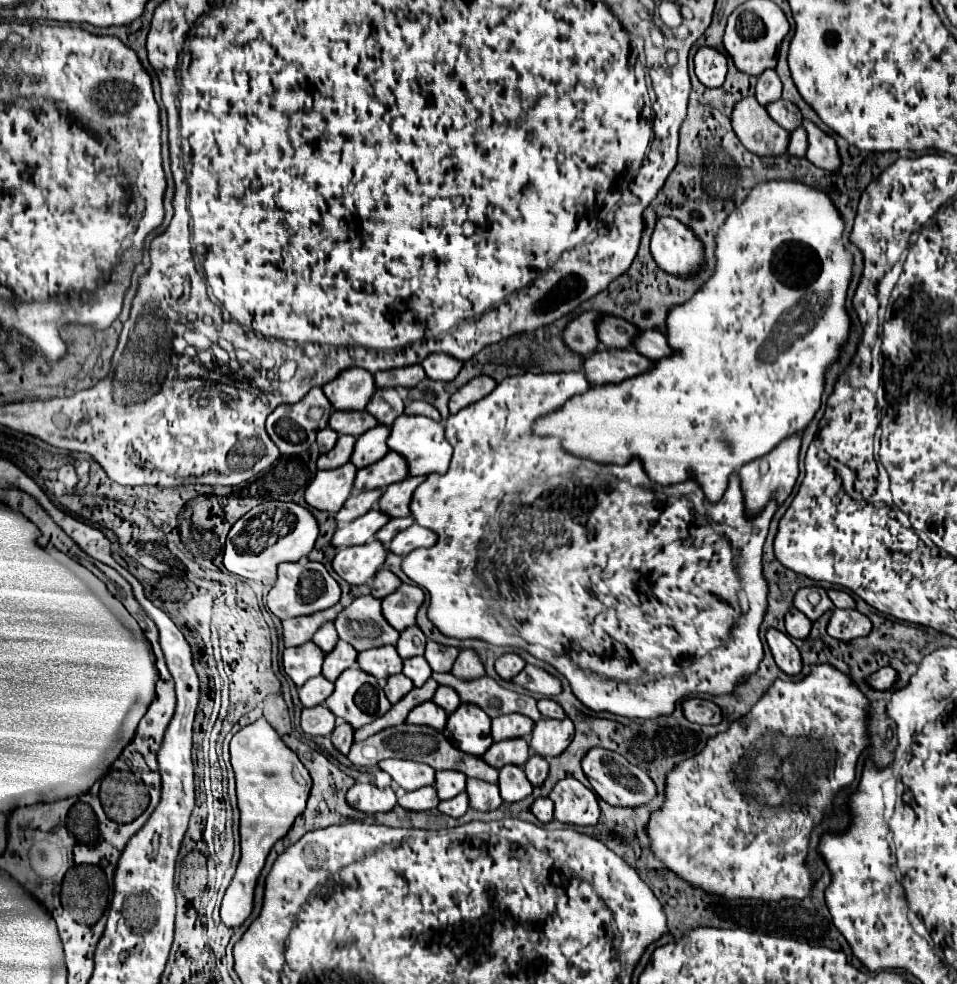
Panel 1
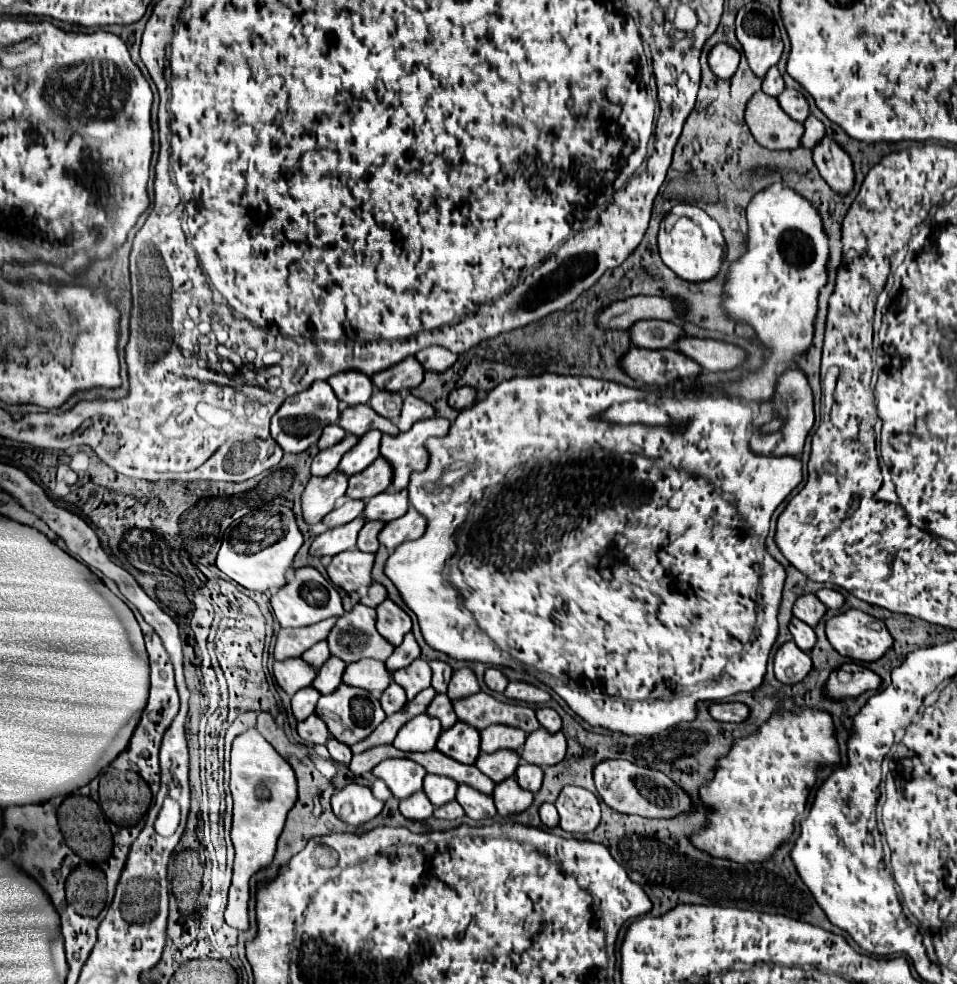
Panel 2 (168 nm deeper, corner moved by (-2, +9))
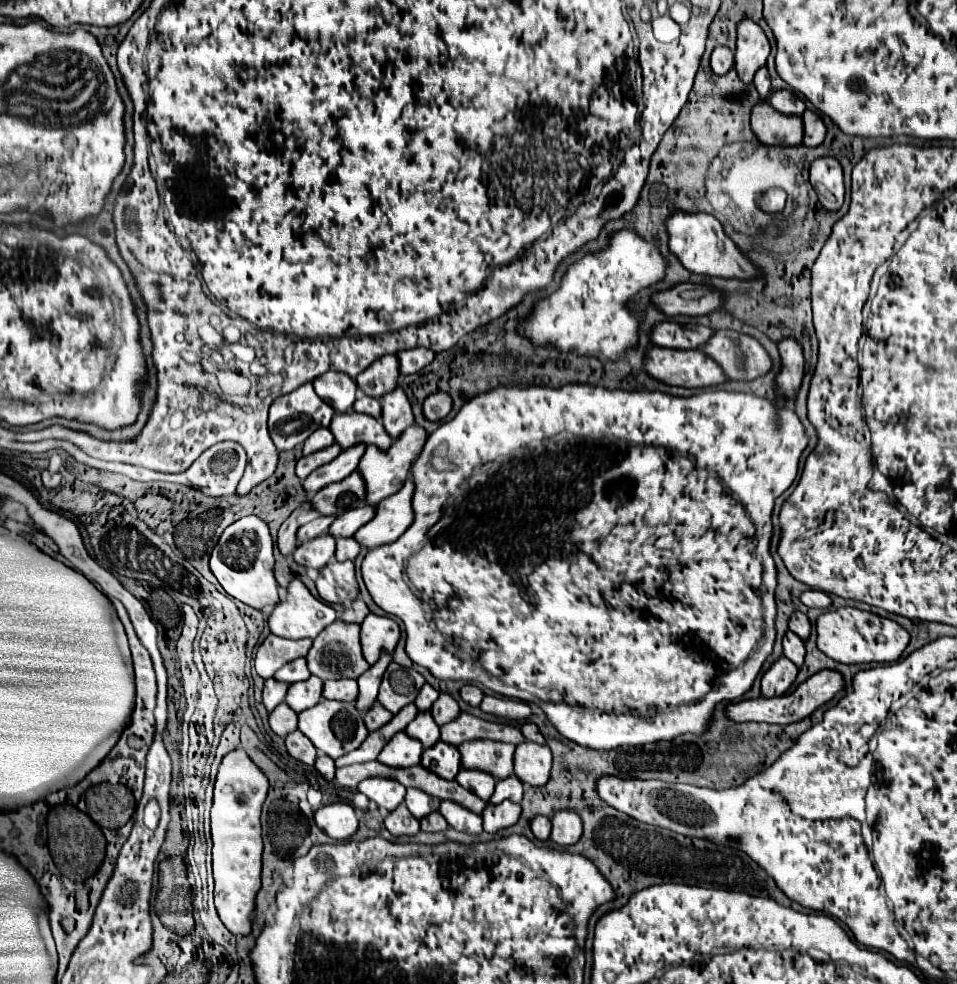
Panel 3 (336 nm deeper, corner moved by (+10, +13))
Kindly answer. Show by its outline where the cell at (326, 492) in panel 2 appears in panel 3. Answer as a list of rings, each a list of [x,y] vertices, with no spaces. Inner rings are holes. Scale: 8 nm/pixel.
[[[309,499],[305,501],[305,505],[297,507],[297,509],[285,519],[285,523],[283,523],[281,529],[279,529],[277,545],[279,545],[279,549],[281,549],[283,555],[291,555],[291,553],[295,551],[295,547],[297,547],[297,529],[299,529],[297,517],[299,517],[299,513],[303,513],[303,511],[311,511],[311,501],[309,501]]]

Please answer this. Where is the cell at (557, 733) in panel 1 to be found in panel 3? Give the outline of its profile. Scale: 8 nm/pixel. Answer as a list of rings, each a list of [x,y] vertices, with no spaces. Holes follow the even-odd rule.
[[[523,741],[515,749],[515,775],[527,785],[545,785],[551,771],[551,749],[533,741]]]

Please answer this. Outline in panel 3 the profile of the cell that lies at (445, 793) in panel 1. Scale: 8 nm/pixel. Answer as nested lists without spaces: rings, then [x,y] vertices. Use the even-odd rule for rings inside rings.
[[[407,789],[405,805],[417,819],[421,819],[421,817],[429,815],[431,811],[439,809],[439,799],[427,797],[427,793],[419,793],[419,789]]]

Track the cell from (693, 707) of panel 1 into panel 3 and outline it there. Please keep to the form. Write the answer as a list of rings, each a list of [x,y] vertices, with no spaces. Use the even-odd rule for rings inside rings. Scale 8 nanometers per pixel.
[[[821,669],[819,673],[815,673],[815,677],[809,677],[807,681],[803,681],[793,693],[789,695],[781,695],[781,697],[759,697],[759,699],[745,699],[739,703],[729,703],[725,707],[725,715],[733,721],[765,721],[765,723],[779,723],[779,725],[789,725],[795,723],[803,717],[809,717],[817,707],[825,705],[827,701],[831,701],[839,691],[845,689],[845,679],[839,671],[833,669]]]

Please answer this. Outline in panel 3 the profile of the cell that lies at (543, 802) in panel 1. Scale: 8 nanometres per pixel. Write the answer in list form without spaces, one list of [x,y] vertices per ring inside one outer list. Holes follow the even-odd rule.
[[[533,817],[531,821],[531,831],[537,839],[541,841],[547,841],[549,839],[549,833],[551,833],[551,821],[547,817]]]

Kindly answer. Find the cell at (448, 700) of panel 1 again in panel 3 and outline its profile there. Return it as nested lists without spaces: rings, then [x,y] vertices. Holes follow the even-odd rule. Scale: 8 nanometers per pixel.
[[[419,711],[417,717],[407,725],[405,733],[419,739],[423,747],[433,747],[439,741],[439,725],[435,725],[431,711]]]

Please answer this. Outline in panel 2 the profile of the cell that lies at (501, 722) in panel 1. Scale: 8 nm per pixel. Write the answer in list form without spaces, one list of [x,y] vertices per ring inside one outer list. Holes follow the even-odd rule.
[[[493,725],[481,733],[481,753],[495,753],[501,749],[519,751],[525,743],[525,733],[507,725]]]

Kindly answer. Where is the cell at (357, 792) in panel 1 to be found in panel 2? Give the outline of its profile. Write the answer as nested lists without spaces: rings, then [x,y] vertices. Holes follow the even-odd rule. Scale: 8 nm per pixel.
[[[353,783],[333,793],[331,809],[347,825],[361,827],[381,813],[383,803],[373,797],[369,787]]]

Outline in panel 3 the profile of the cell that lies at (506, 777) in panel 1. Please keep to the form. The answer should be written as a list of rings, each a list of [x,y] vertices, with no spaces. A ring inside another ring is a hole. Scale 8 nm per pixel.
[[[503,801],[499,805],[487,803],[483,809],[483,829],[487,833],[507,829],[517,823],[519,815],[521,815],[521,805],[515,805],[513,801]]]

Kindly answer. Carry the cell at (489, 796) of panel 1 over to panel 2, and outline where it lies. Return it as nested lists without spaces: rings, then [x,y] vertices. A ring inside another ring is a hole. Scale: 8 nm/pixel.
[[[459,785],[455,799],[463,807],[463,811],[469,819],[479,821],[479,819],[495,817],[495,813],[497,813],[491,797],[487,797],[483,793],[475,793],[475,789],[471,789],[469,785]]]

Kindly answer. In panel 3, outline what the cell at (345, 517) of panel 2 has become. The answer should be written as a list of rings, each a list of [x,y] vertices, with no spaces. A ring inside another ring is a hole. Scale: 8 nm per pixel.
[[[321,515],[321,517],[309,521],[307,525],[299,527],[299,531],[297,531],[299,543],[301,543],[301,541],[307,541],[307,539],[313,539],[313,537],[317,537],[317,535],[321,535],[321,533],[325,533],[333,521],[335,521],[335,517],[323,517],[323,515]]]

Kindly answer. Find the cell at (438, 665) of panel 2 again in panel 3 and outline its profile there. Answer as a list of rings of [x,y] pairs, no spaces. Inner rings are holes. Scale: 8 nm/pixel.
[[[425,683],[425,685],[423,685],[423,689],[419,691],[417,699],[415,699],[415,705],[417,705],[417,709],[419,709],[419,711],[431,709],[431,705],[435,703],[435,699],[437,699],[437,697],[439,697],[439,691],[437,691],[433,685]]]

